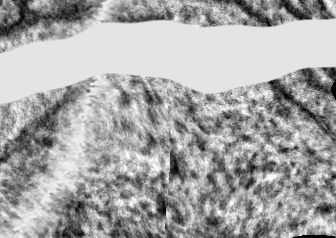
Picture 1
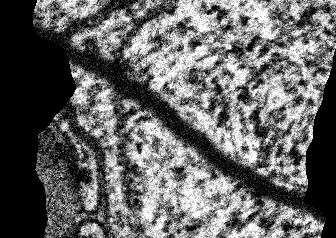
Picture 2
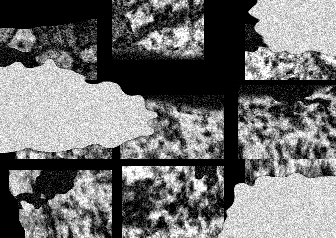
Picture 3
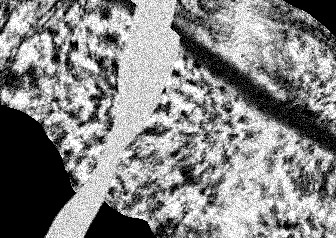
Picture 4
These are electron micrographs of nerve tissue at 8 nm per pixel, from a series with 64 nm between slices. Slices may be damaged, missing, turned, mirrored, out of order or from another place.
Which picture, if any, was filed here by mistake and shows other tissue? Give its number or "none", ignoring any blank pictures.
none

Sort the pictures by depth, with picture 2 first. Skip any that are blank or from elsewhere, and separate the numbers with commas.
2, 4, 1, 3

